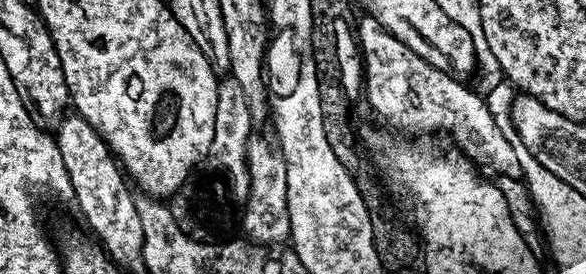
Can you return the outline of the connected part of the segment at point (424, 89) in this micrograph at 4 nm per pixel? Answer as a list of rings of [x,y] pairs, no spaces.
[[[365,17],[365,20],[355,27],[357,45],[361,52],[363,64],[363,99],[369,102],[369,107],[381,119],[386,119],[388,126],[393,129],[400,129],[405,133],[417,133],[413,131],[449,131],[449,135],[458,143],[460,154],[464,158],[480,165],[482,168],[494,167],[497,171],[518,170],[514,140],[495,125],[495,117],[491,117],[491,109],[485,104],[484,98],[476,95],[469,87],[464,87],[460,78],[448,75],[446,71],[435,69],[423,57],[411,53],[403,41],[399,41],[379,21],[372,17]]]

